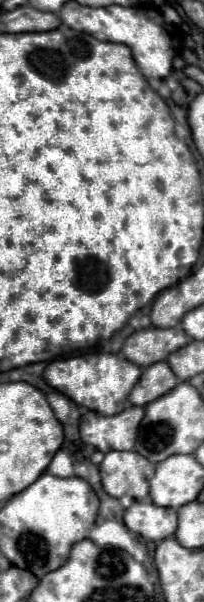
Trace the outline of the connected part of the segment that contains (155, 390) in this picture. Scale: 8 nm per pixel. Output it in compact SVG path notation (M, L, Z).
M155 362L153 366L145 368L139 382L133 386L129 394L129 402L135 406L145 406L153 402L153 398L159 398L161 394L167 394L177 386L177 376L169 368L167 362Z

